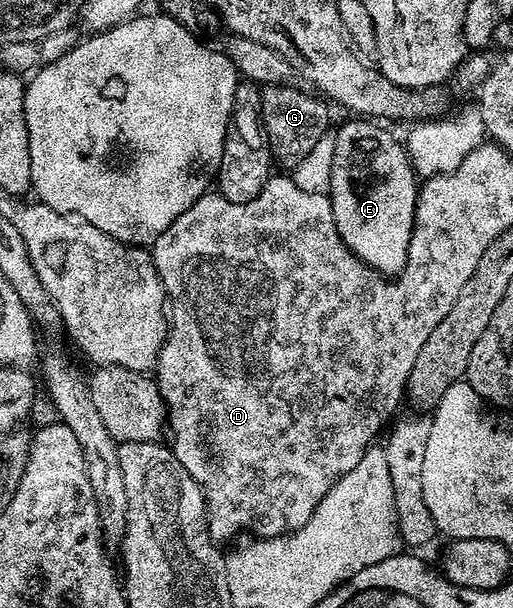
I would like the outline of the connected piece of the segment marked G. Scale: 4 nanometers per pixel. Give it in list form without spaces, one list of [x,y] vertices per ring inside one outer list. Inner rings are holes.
[[[265,85],[260,95],[260,119],[268,136],[268,146],[272,152],[273,162],[277,166],[294,167],[314,151],[314,143],[328,132],[328,109],[319,96],[294,86]]]

